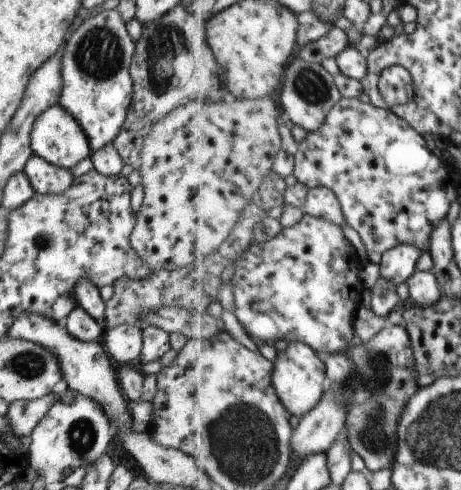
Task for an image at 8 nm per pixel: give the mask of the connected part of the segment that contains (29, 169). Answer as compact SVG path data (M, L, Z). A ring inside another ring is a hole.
M34 154L26 161L23 171L35 192L40 194L62 194L75 180L71 170L54 166Z

